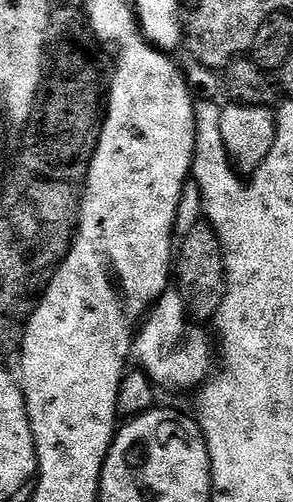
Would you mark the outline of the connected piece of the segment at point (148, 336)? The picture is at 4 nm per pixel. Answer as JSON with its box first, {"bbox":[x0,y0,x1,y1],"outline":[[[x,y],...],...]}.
{"bbox":[130,286,209,389],"outline":[[[168,286],[148,312],[151,313],[148,314],[143,329],[140,332],[138,329],[133,340],[130,359],[133,361],[134,367],[138,371],[144,372],[156,389],[198,389],[209,376],[207,352],[203,349],[201,337],[187,336],[186,330],[183,329],[185,301],[182,295],[174,287]]]}

